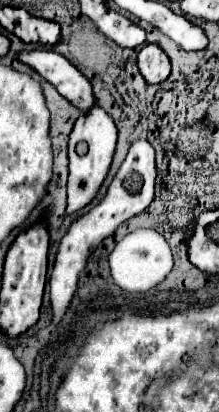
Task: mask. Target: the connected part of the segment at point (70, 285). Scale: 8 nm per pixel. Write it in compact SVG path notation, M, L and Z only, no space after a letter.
M136 140L130 146L128 156L122 162L118 174L114 176L106 198L96 208L92 208L88 214L78 218L70 226L66 236L60 240L56 264L54 264L54 270L50 276L50 298L52 298L52 310L54 310L54 326L58 326L64 320L64 316L70 308L72 296L78 288L80 274L86 270L86 262L88 262L90 254L96 250L96 246L106 236L114 234L120 224L124 224L130 218L144 212L146 206L154 200L154 196L156 196L156 154L148 140Z

